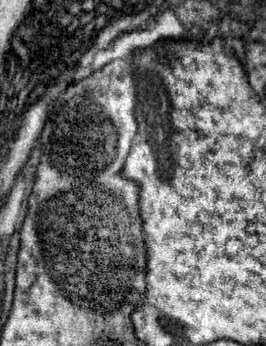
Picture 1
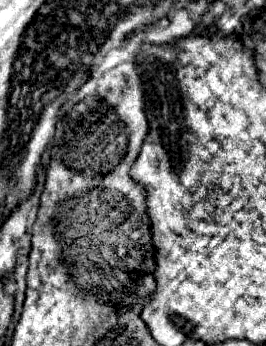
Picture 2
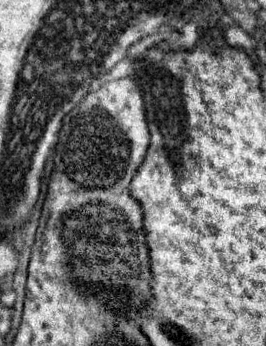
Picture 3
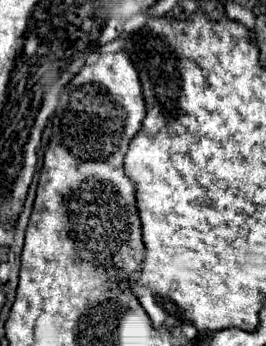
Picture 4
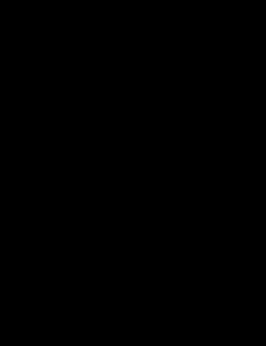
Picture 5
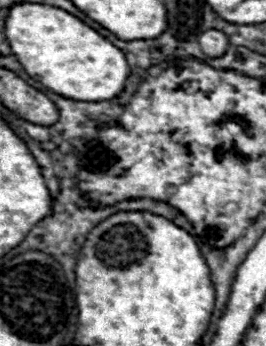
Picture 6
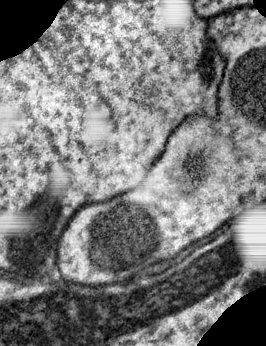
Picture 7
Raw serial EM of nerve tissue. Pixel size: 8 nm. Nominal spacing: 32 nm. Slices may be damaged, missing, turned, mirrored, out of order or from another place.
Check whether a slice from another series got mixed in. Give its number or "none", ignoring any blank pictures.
6

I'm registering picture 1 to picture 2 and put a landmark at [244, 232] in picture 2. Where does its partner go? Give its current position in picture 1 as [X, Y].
[232, 232]

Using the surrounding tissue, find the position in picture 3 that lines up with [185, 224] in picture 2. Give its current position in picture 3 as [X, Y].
[186, 238]

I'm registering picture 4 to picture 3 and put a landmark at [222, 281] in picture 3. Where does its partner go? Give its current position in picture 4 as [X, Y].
[218, 256]

